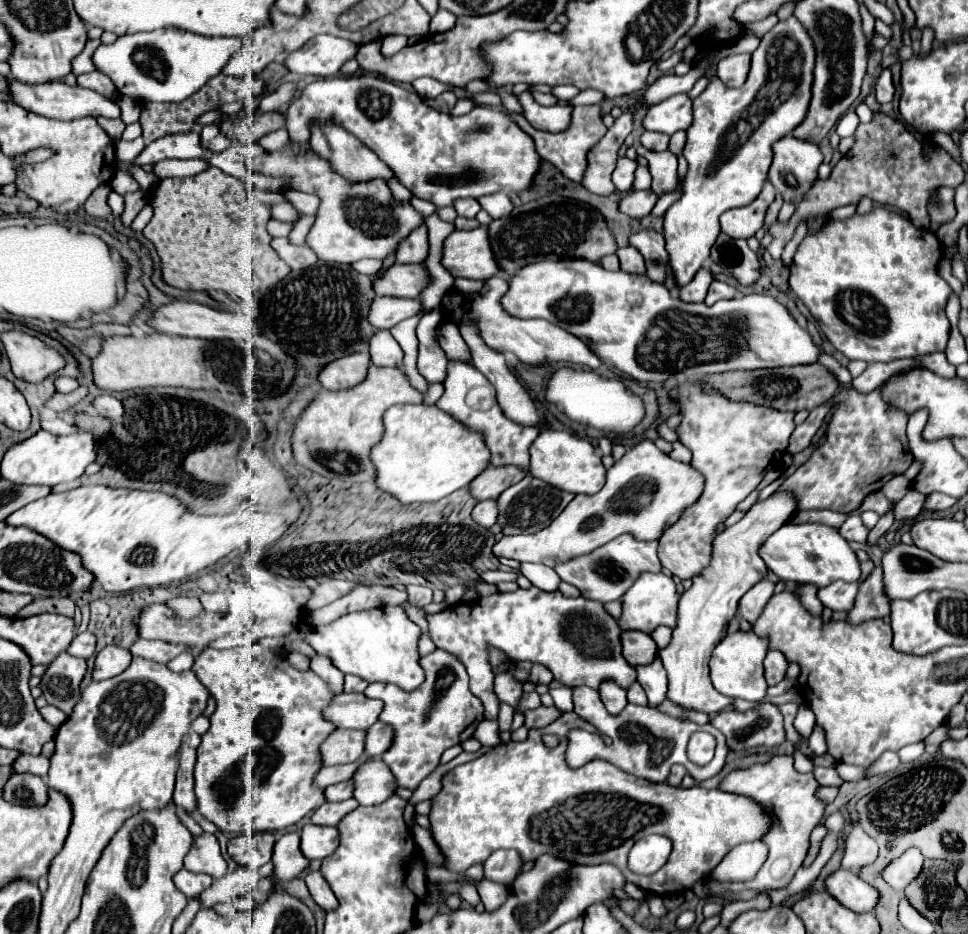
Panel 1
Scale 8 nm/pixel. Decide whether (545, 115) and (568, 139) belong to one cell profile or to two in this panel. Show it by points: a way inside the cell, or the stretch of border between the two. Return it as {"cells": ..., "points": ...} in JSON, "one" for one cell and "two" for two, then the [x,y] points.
{"cells":"two","points":[[520,114],[527,119],[531,126],[543,132],[557,133],[563,132],[571,123],[572,107]]}

